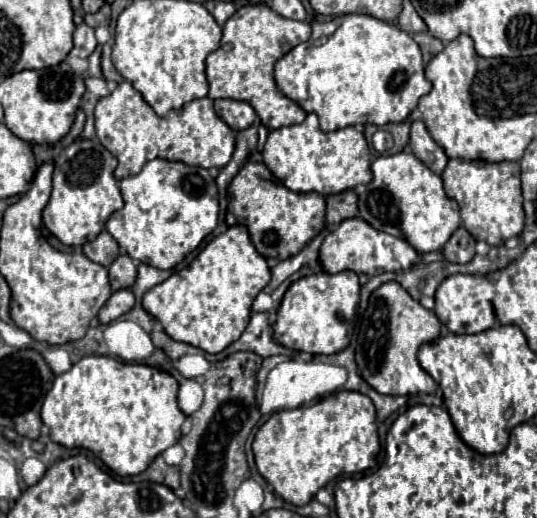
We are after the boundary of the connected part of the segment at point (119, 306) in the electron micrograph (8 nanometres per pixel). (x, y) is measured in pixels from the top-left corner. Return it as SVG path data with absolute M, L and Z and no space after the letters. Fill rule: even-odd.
M119 289L107 299L103 309L99 311L99 321L103 325L107 325L107 323L119 319L123 313L127 313L133 305L135 305L135 297L133 297L131 289Z

